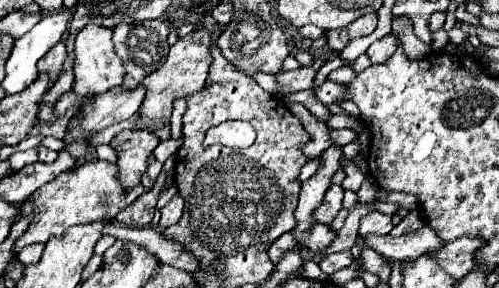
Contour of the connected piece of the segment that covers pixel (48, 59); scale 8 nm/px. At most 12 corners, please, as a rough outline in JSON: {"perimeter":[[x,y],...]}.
{"perimeter":[[61,39],[43,59],[39,71],[49,73],[51,83],[61,75],[69,57]]}

